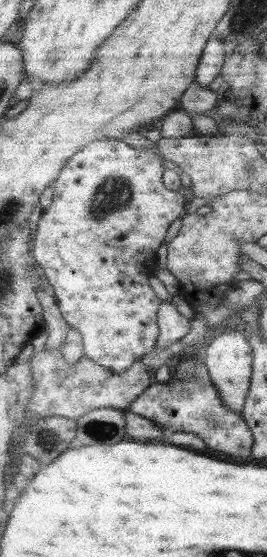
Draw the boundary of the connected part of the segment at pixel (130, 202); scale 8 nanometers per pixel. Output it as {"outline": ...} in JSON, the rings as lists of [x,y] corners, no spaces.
{"outline":[[[106,138],[98,140],[86,146],[81,154],[77,154],[70,160],[71,168],[67,168],[67,172],[63,172],[63,176],[59,178],[57,190],[55,190],[55,204],[52,203],[50,208],[44,210],[42,219],[39,222],[37,234],[34,241],[35,257],[38,264],[45,270],[46,278],[54,287],[55,296],[59,301],[59,306],[69,321],[70,326],[77,328],[83,334],[86,346],[86,355],[92,358],[97,364],[105,366],[121,374],[127,372],[139,360],[143,360],[147,354],[151,354],[155,347],[158,346],[160,332],[160,310],[164,303],[155,288],[151,286],[151,276],[156,276],[155,271],[159,262],[159,248],[165,244],[165,238],[171,230],[171,224],[179,218],[187,215],[188,202],[181,192],[171,189],[164,181],[166,176],[165,159],[167,158],[161,153],[153,153],[153,151],[139,151],[139,147],[128,144],[127,141],[118,138]]]}

